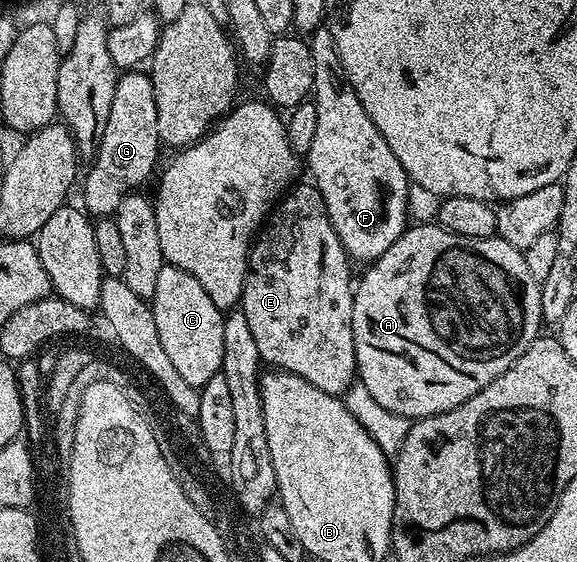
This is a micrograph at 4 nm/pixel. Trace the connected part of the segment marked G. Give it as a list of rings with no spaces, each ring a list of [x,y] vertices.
[[[126,70],[116,82],[116,94],[112,94],[112,111],[108,114],[108,122],[104,126],[102,141],[98,147],[98,155],[93,157],[90,169],[85,169],[82,184],[82,200],[85,211],[94,218],[110,218],[117,212],[120,202],[132,192],[137,192],[142,183],[159,167],[158,148],[160,141],[156,130],[156,94],[149,75],[142,70]]]

